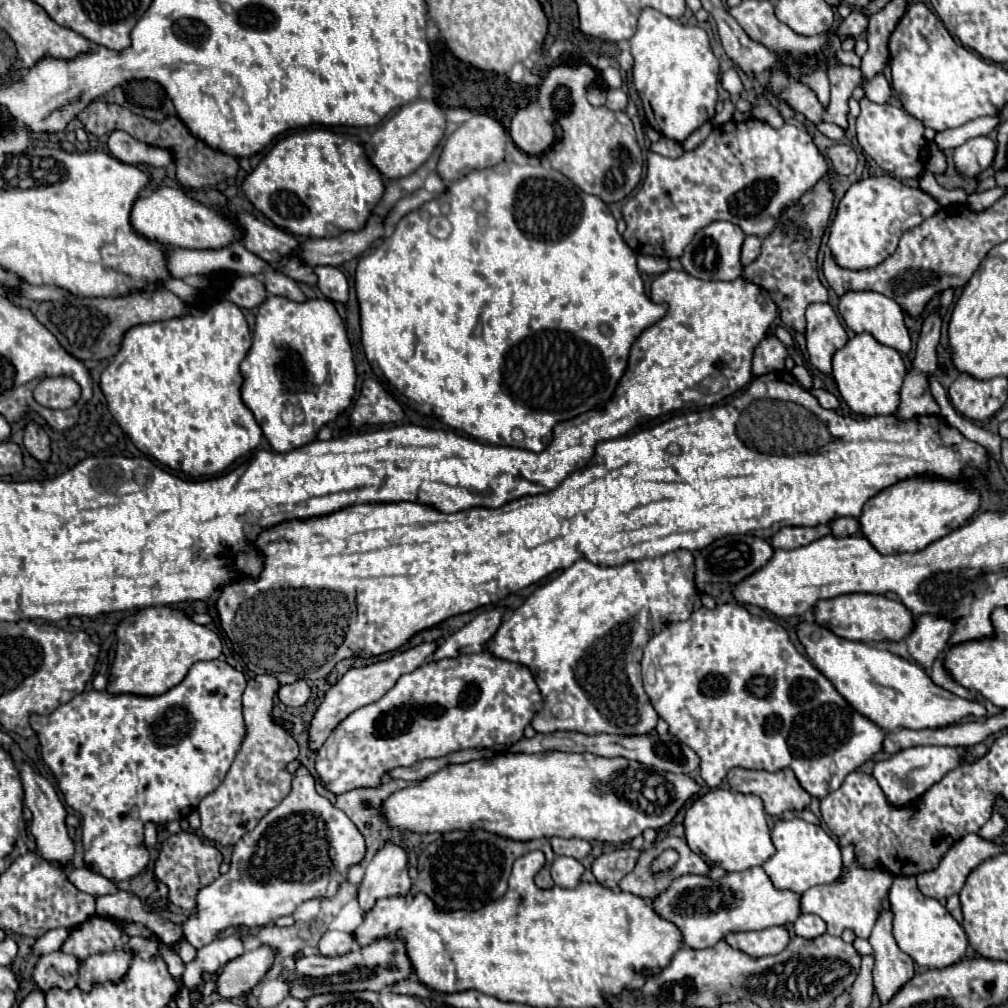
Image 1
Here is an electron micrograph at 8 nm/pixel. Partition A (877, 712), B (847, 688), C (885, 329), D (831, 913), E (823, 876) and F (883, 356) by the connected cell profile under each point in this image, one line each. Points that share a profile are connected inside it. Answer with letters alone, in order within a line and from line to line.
A B
C
D
E
F

